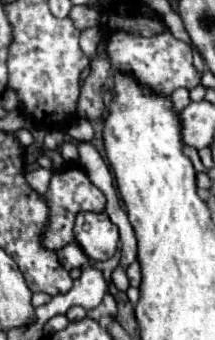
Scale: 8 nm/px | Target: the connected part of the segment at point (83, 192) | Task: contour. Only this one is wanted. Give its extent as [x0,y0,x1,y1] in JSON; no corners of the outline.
[41,165,105,251]

